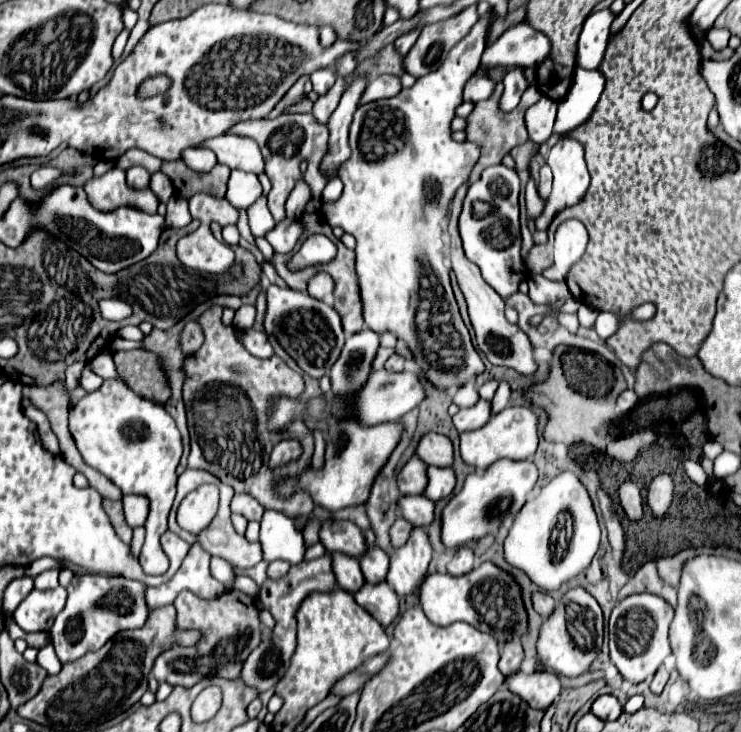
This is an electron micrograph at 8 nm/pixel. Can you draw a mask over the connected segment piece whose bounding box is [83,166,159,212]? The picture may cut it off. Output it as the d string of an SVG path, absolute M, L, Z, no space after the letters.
M117 166L105 172L103 176L85 182L83 188L89 196L89 202L103 212L111 212L113 208L119 208L121 204L129 204L145 212L157 212L157 206L159 206L159 198L155 196L151 188L135 190L127 186L125 170Z

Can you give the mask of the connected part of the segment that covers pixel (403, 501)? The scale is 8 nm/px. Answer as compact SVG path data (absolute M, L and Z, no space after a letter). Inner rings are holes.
M423 494L399 496L397 508L399 514L413 526L429 526L433 522L433 502L429 502Z

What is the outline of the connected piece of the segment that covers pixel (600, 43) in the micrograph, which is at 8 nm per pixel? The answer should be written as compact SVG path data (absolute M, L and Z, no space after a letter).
M609 8L593 12L587 22L583 24L583 32L579 36L579 66L587 70L599 68L601 54L605 52L611 22L617 14L613 14Z

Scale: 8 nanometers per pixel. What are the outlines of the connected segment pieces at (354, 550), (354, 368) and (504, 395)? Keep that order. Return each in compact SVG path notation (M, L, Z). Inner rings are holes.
M327 520L321 524L319 540L325 550L345 552L349 556L359 558L365 552L365 538L363 532L349 520Z
M373 330L357 332L357 336L349 336L339 360L331 368L331 384L333 392L353 392L353 388L361 388L371 374L371 362L375 358L379 346L379 336Z
M501 381L495 392L493 399L491 400L491 416L495 416L497 413L502 411L508 403L508 399L511 394L511 388L508 382Z

